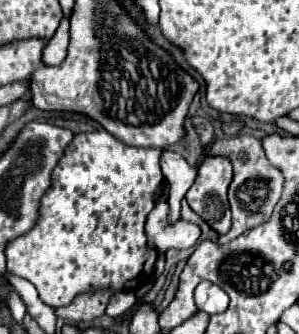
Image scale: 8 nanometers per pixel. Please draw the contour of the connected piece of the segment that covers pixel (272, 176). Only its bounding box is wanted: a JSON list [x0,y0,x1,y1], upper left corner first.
[212,135,282,243]

